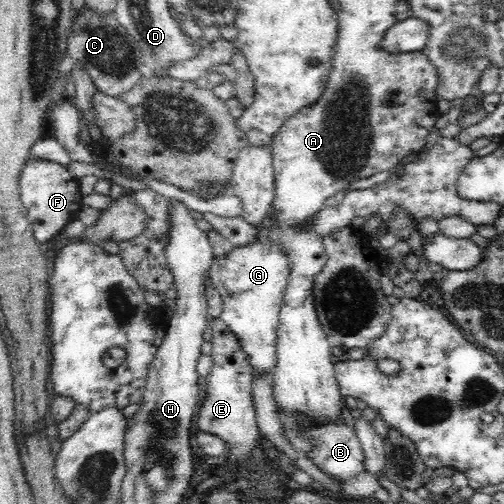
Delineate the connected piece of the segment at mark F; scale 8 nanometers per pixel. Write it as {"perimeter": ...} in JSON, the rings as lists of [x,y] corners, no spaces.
{"perimeter":[[[28,158],[18,184],[21,202],[32,221],[34,238],[44,247],[51,244],[54,236],[64,230],[68,222],[78,219],[82,203],[86,200],[68,167],[50,160]]]}

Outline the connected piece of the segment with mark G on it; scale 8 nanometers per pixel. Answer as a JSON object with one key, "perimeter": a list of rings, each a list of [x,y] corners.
{"perimeter":[[[264,233],[254,244],[234,246],[230,254],[216,257],[211,265],[209,286],[216,294],[220,294],[223,300],[223,309],[219,317],[236,335],[237,340],[240,340],[242,352],[248,356],[247,361],[253,370],[253,380],[258,380],[262,372],[270,372],[270,377],[272,377],[274,366],[276,366],[276,328],[279,324],[279,312],[290,274],[292,274],[290,256],[284,254],[279,246],[268,242]]]}

